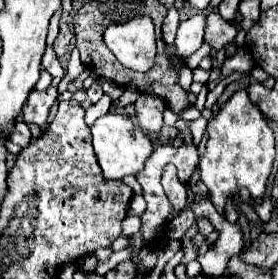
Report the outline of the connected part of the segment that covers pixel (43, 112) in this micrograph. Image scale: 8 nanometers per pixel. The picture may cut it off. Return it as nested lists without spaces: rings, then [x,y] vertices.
[[[48,86],[44,92],[34,90],[22,110],[22,118],[26,124],[36,124],[38,128],[44,128],[50,116],[50,108],[58,98],[56,86]]]

